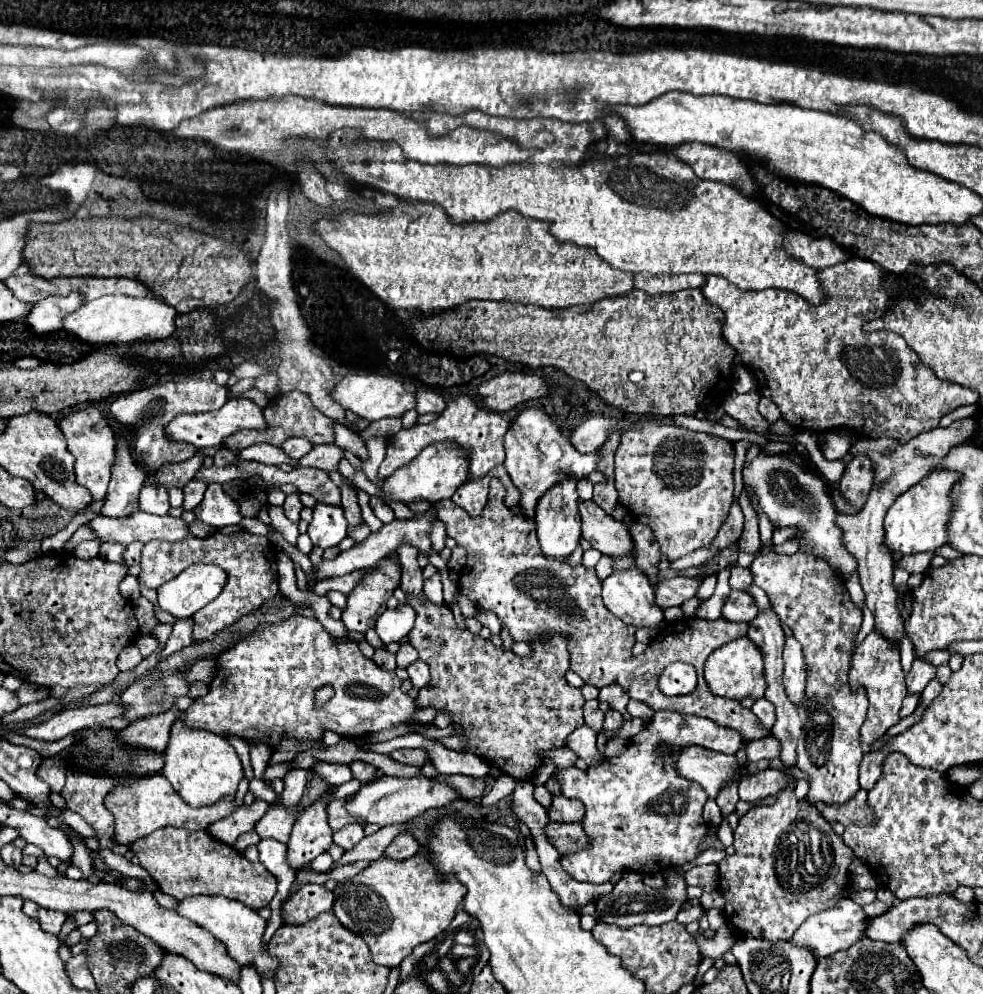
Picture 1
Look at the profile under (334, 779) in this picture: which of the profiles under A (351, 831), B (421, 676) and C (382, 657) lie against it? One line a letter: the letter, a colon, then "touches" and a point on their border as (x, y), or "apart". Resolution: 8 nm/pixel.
A: apart
B: apart
C: apart

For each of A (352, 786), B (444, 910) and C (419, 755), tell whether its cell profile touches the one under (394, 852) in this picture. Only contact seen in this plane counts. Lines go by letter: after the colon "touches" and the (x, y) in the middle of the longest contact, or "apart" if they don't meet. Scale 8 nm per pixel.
A: apart
B: touches (399, 859)
C: apart

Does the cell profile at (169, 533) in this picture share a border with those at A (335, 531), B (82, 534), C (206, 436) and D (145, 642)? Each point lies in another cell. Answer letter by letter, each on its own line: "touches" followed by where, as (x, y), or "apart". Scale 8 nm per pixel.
A: apart
B: touches (95, 532)
C: apart
D: apart

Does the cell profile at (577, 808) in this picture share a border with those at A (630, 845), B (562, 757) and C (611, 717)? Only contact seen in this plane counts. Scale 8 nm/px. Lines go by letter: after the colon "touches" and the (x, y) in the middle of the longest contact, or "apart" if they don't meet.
A: touches (580, 801)
B: apart
C: apart

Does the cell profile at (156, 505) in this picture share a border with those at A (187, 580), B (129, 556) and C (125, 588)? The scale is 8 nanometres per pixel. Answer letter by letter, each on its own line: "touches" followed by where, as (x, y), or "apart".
A: apart
B: apart
C: apart

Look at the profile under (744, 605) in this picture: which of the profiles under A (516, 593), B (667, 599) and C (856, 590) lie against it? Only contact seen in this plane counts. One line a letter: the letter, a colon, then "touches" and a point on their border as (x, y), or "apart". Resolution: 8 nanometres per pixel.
A: touches (733, 621)
B: apart
C: apart

